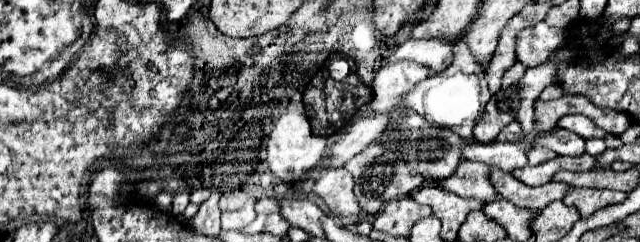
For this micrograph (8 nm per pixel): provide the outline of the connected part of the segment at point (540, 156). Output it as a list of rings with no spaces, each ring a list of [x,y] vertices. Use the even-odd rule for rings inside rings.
[[[533,148],[531,150],[531,156],[529,156],[529,164],[539,164],[539,162],[545,162],[549,158],[555,158],[557,154],[553,150],[543,150],[543,148]]]

